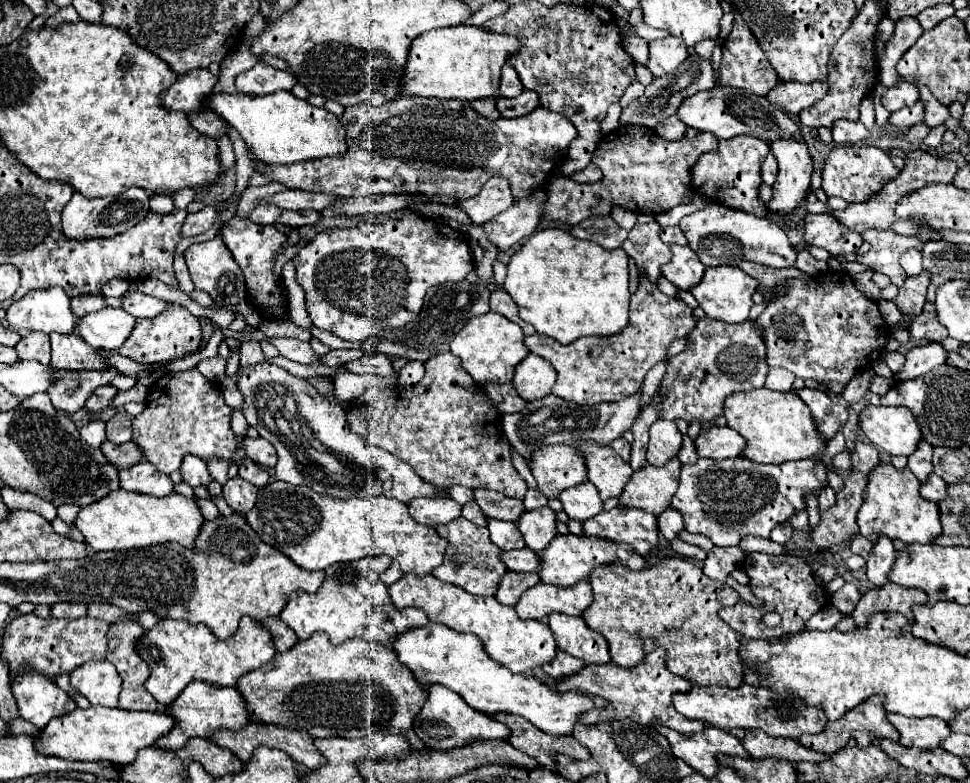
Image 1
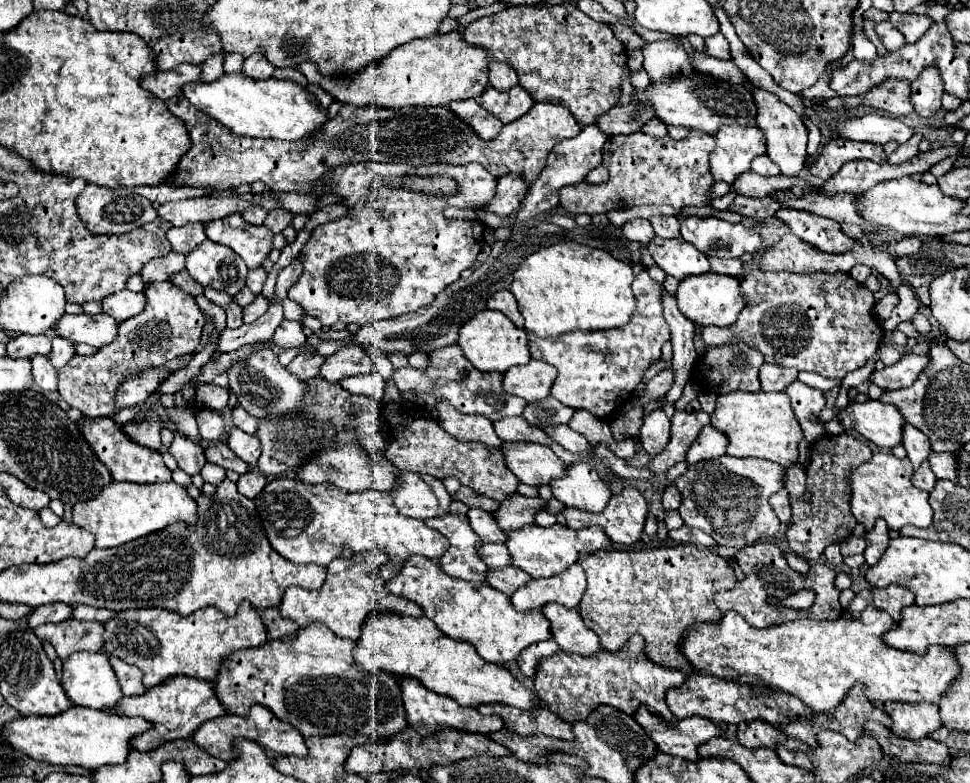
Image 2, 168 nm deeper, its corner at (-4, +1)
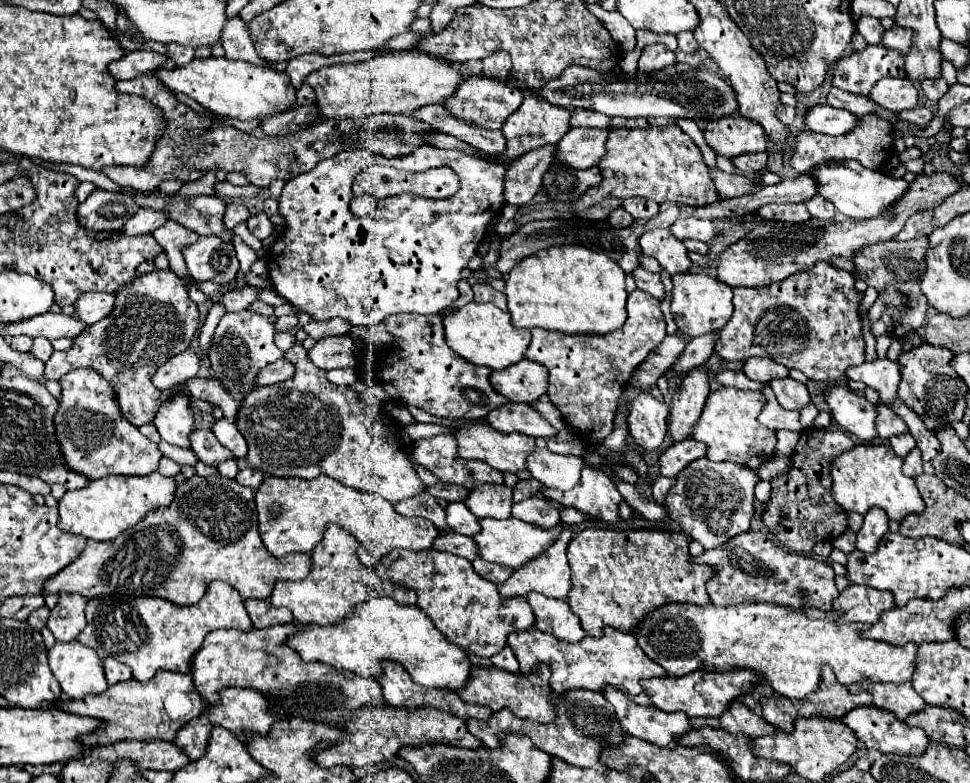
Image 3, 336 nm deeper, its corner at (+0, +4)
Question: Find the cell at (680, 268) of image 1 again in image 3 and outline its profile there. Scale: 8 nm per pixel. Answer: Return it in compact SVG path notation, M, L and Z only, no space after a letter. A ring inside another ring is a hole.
M653 229L641 235L639 239L641 251L647 257L653 257L661 263L665 271L671 275L685 273L691 267L691 259L687 255L687 247L671 235L669 229Z

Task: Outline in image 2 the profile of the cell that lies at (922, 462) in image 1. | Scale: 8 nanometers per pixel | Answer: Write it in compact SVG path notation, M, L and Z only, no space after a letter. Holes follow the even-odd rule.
M903 424L903 436L901 436L901 444L907 450L907 456L913 464L913 468L919 468L923 460L929 458L931 454L931 446L929 446L929 438L917 430L911 424Z

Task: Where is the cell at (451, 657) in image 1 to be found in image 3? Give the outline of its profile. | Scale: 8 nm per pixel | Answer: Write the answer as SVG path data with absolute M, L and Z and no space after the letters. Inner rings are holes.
M377 597L357 605L353 613L339 625L297 625L301 631L289 639L289 647L293 647L303 661L321 661L337 669L375 679L381 677L381 665L385 661L395 661L403 665L411 679L425 689L459 691L471 679L471 659L467 653L449 643L419 607L399 605L391 597Z

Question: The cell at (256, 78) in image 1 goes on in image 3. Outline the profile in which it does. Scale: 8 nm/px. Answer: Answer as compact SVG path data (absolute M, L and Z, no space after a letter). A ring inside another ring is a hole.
M233 17L227 23L227 27L223 29L223 49L225 49L225 57L229 61L247 61L247 63L259 65L259 67L261 65L263 67L273 67L271 61L257 55L247 27L237 17Z

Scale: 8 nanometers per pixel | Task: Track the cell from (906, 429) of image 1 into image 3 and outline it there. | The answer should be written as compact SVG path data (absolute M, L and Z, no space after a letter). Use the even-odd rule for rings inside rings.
M835 385L827 393L827 405L831 409L833 421L841 429L865 443L873 443L873 439L877 439L877 407L865 397L849 391L843 385Z

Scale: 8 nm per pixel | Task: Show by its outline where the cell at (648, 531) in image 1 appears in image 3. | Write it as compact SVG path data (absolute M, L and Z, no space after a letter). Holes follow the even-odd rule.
M585 467L581 471L581 481L577 487L565 493L545 487L543 495L561 501L565 507L581 511L583 515L589 515L595 521L603 521L609 525L621 523L619 505L625 499L603 471L593 471L591 467Z

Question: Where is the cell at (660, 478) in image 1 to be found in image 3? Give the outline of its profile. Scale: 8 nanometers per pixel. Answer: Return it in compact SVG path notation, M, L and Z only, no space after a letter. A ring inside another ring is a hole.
M703 367L691 369L683 385L677 389L671 401L669 411L669 437L671 443L679 443L687 437L691 437L693 427L703 411L705 399L709 395L709 377Z

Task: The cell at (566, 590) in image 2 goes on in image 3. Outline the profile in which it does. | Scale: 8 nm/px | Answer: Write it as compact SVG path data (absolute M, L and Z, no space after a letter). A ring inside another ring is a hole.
M563 531L559 535L559 539L543 553L539 555L537 559L533 559L531 563L527 563L525 567L513 571L513 575L507 579L507 583L501 585L499 593L509 599L509 597L523 597L531 591L537 591L537 593L543 593L547 597L553 597L553 599L567 599L569 591L571 591L571 567L569 567L569 561L567 561L567 555L565 555L565 549L567 549L567 543L571 541L571 531Z

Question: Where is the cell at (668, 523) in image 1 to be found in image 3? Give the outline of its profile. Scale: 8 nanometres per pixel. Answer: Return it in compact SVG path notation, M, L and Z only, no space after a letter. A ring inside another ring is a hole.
M659 477L655 483L653 483L653 499L657 501L657 503L663 503L665 501L665 495L669 493L669 489L673 487L673 483L675 483L675 479L671 477Z

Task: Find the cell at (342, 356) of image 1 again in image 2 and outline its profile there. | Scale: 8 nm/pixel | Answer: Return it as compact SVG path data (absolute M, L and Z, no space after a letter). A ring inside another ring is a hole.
M299 354L285 368L299 380L311 380L319 374L323 360L325 358L319 356L319 354Z

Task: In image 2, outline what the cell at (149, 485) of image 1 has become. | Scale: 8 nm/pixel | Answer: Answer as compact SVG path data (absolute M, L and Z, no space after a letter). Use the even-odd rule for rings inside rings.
M83 416L83 420L77 422L77 428L79 428L81 436L85 438L85 442L91 446L91 450L95 452L95 456L107 466L113 480L139 482L139 484L153 484L153 482L171 480L171 470L165 466L161 454L155 450L149 450L147 446L133 442L123 432L121 424L117 424L111 416L97 416L97 418Z

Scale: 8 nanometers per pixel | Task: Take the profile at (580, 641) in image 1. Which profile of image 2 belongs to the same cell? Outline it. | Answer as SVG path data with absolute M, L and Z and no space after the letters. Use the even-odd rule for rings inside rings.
M545 604L541 608L545 618L551 622L551 636L565 652L575 652L581 656L597 654L601 650L597 634L585 626L577 608L565 608L561 604Z

